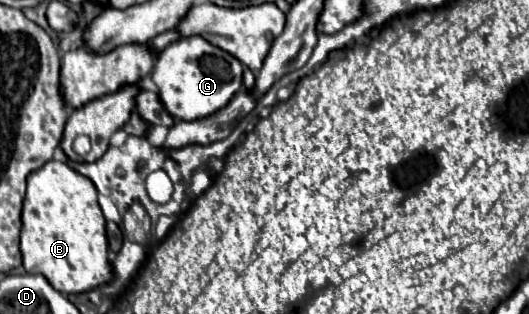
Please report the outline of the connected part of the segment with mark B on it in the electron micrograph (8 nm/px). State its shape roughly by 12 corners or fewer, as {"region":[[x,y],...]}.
{"region":[[68,163],[28,175],[24,269],[56,291],[108,283],[98,191]]}

